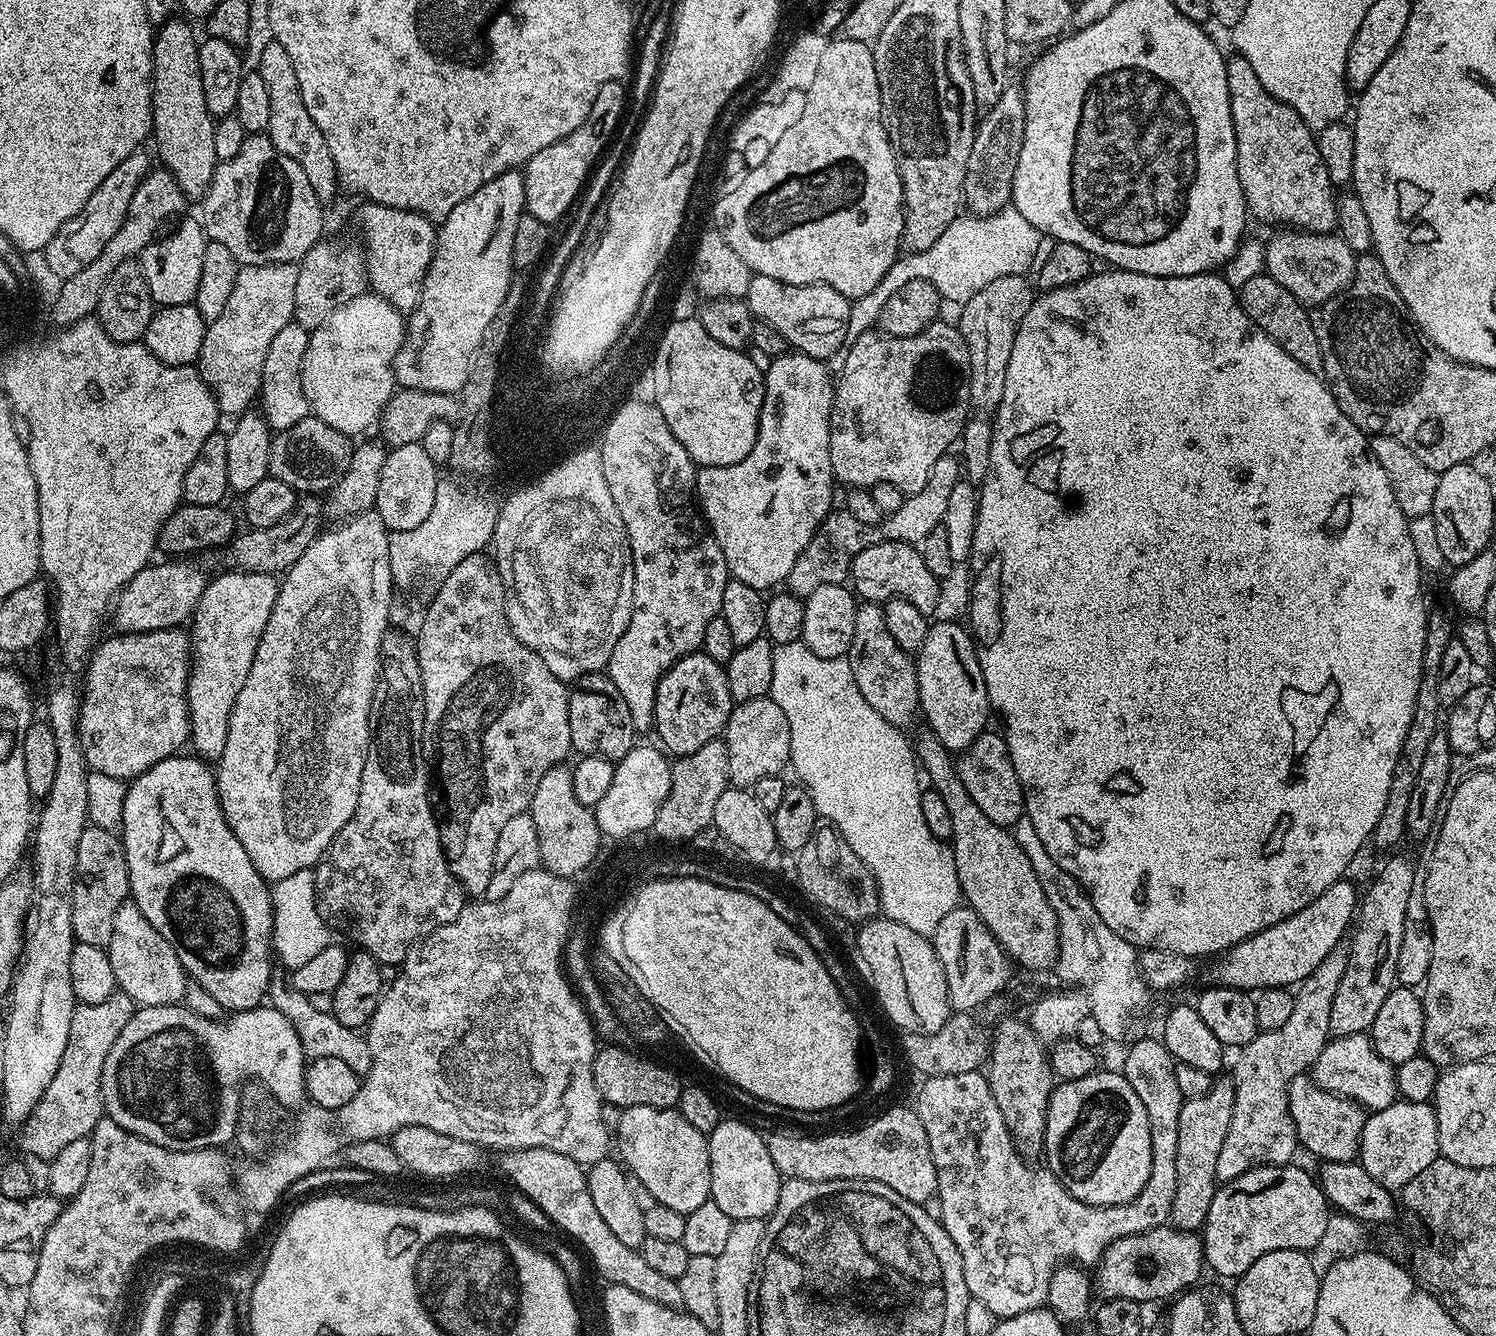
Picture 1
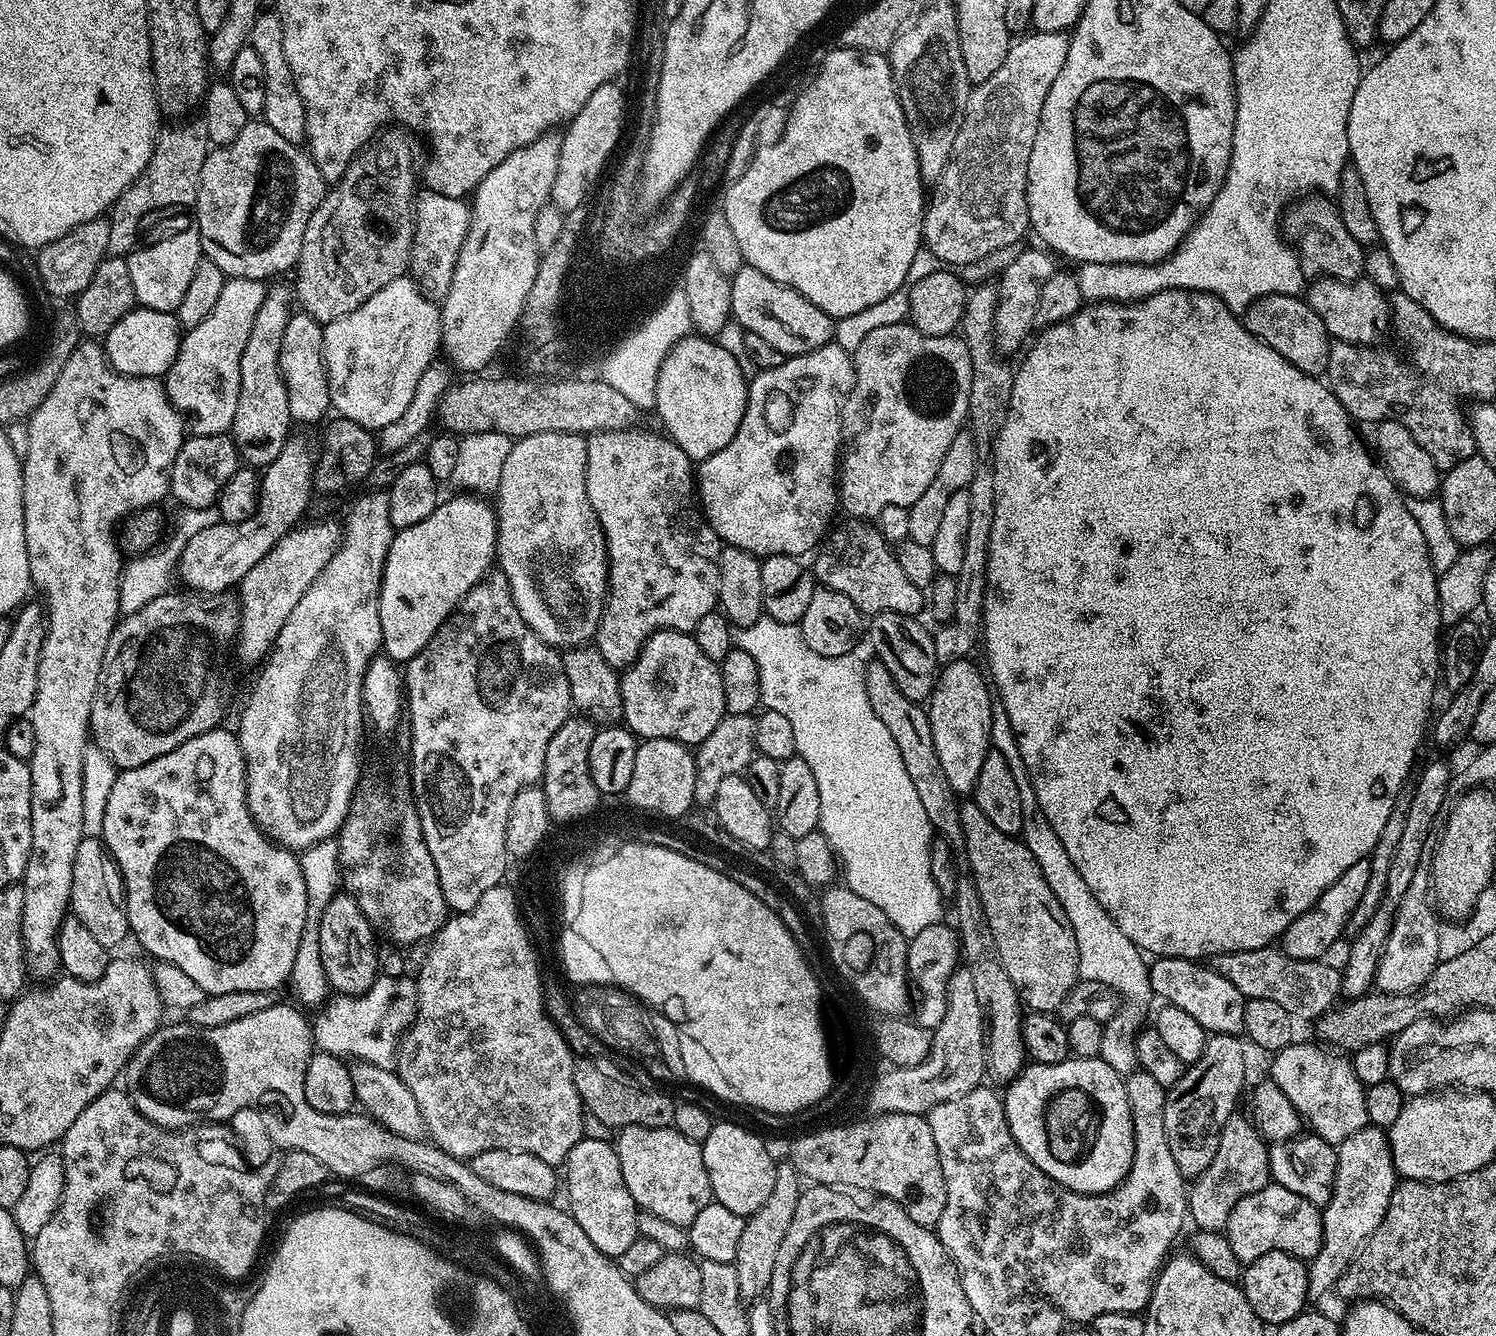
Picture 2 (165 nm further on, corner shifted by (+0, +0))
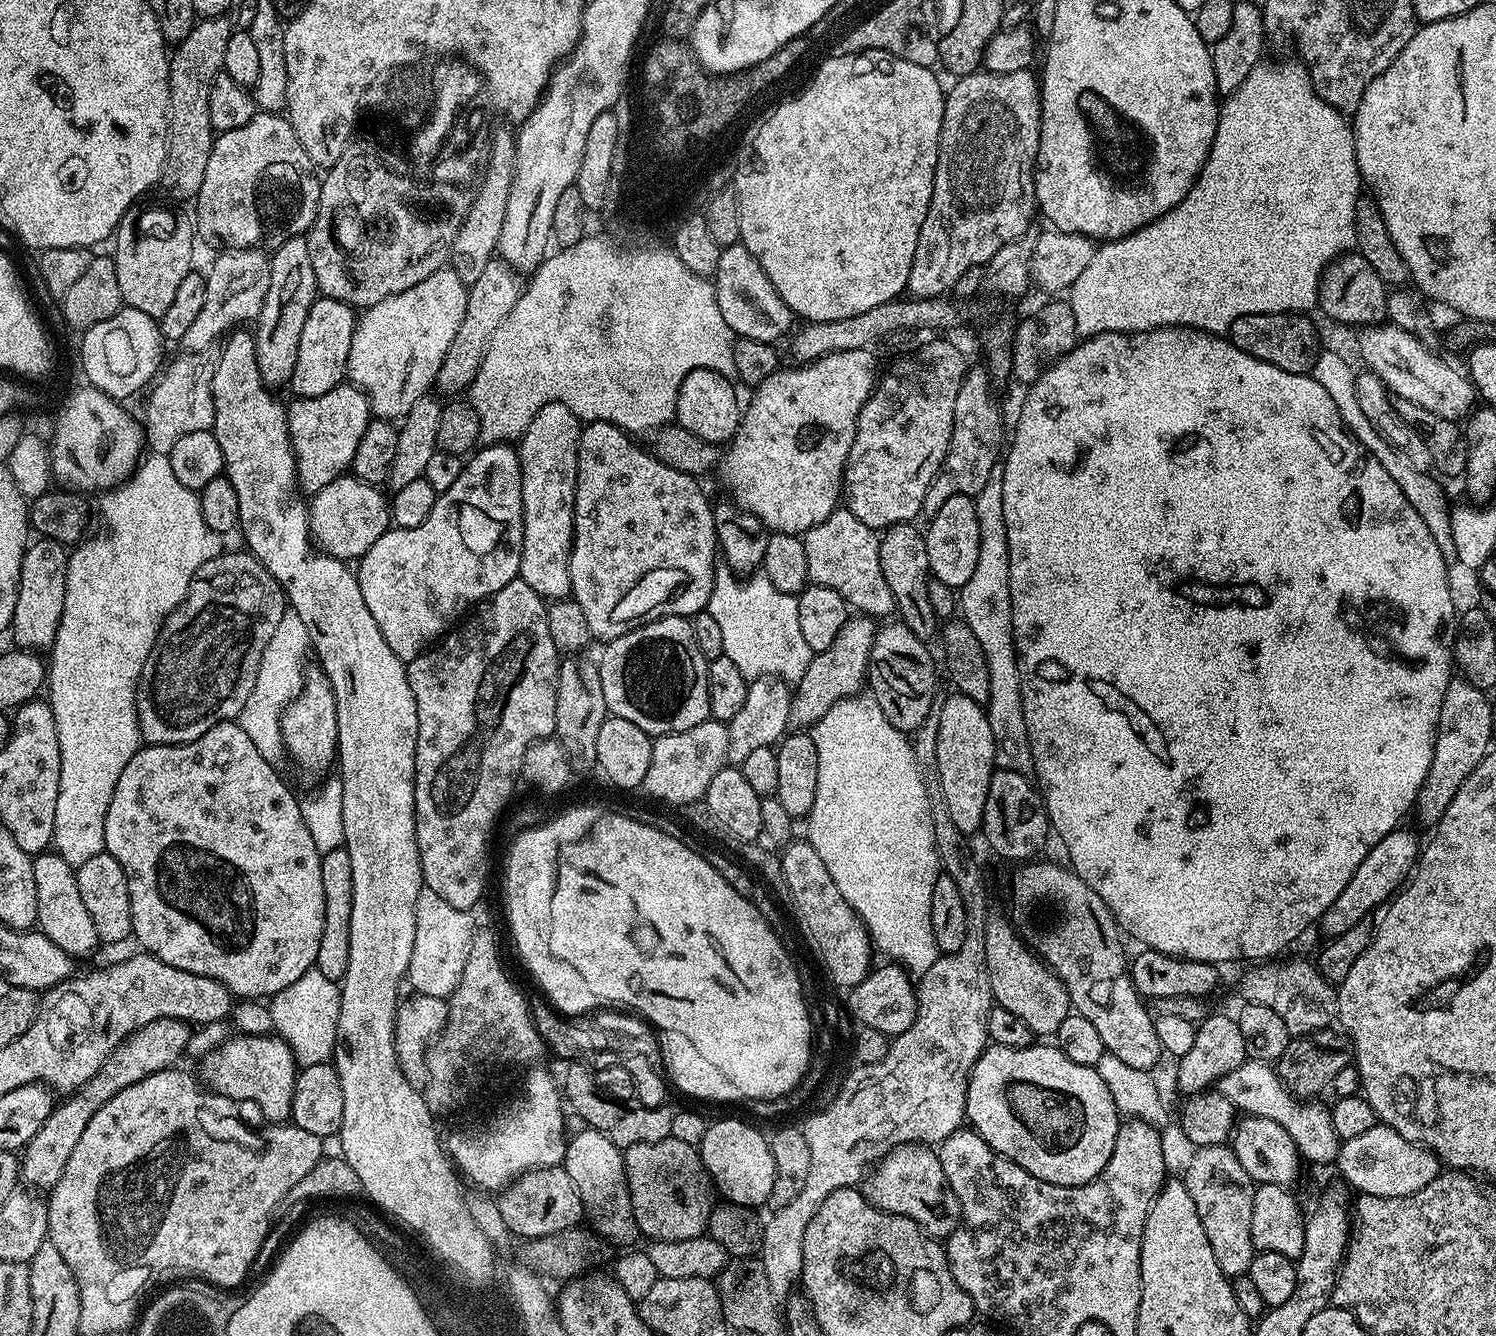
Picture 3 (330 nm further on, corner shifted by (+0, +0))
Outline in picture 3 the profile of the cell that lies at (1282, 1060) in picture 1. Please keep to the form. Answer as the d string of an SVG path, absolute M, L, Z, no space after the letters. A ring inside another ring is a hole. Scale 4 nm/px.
M1227 1143L1200 1146L1193 1152L1196 1153L1189 1158L1182 1179L1190 1198L1194 1198L1198 1218L1202 1218L1202 1230L1210 1238L1210 1250L1214 1250L1214 1258L1218 1258L1224 1276L1247 1276L1254 1255L1250 1222L1257 1185Z

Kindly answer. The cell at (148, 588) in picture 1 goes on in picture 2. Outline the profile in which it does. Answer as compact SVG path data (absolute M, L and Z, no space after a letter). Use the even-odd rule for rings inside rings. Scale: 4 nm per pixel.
M297 434L289 435L288 441L286 442L286 446L282 446L282 454L278 454L278 458L274 458L274 462L270 462L268 464L268 467L263 469L262 475L260 476L260 500L256 504L256 513L254 513L254 515L250 519L248 519L246 522L238 522L237 524L225 524L221 522L219 524L215 524L214 526L206 526L202 530L198 530L198 534L194 534L194 538L190 538L188 540L186 546L182 550L182 554L180 555L180 563L178 565L178 580L181 580L181 582L184 583L181 585L183 585L185 589L188 589L194 592L199 592L201 594L224 594L224 593L227 593L229 590L235 589L237 585L239 585L240 580L242 578L246 578L246 574L250 574L250 570L254 570L254 566L258 566L258 562L262 562L262 558L266 558L266 554L270 554L270 550L274 550L274 546L279 542L279 540L281 540L281 538L283 538L285 534L292 531L293 528L297 527L297 525L299 525L301 521L305 519L304 511L307 510L308 503L310 503L312 500L312 480L314 484L314 477L316 476L316 462L318 459L318 444L317 444L317 441L315 444L315 442L312 441L311 438L308 436L296 436L296 435Z

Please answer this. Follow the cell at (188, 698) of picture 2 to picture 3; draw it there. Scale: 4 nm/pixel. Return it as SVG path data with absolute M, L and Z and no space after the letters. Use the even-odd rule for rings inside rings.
M225 550L220 555L210 558L210 562L203 564L198 570L198 574L190 582L188 597L168 615L150 650L150 658L146 658L146 666L140 675L140 686L136 690L136 713L140 719L141 737L148 744L189 744L202 738L202 734L206 734L206 730L210 730L210 726L227 720L235 721L239 717L242 706L246 706L246 698L250 698L250 690L254 690L254 682L258 678L258 666L262 662L262 650L266 650L266 642L270 642L270 638L274 638L274 630L278 630L278 622L282 622L285 611L284 587L281 586L279 580L271 576L266 570L266 566L262 566L251 552Z

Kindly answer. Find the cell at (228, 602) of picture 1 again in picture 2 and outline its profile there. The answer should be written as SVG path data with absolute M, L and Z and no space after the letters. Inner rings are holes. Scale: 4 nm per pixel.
M320 520L317 524L301 523L279 540L242 578L238 585L238 599L240 602L240 630L234 641L234 652L240 655L244 664L259 665L272 651L272 644L278 638L278 630L286 626L286 618L290 618L290 610L298 606L298 598L310 590L314 578L322 574L326 562L340 547L342 543L342 528L339 523L332 520ZM260 660L260 661L259 661Z

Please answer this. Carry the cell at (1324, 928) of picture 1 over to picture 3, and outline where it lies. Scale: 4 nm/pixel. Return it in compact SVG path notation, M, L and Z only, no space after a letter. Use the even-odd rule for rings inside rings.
M1401 826L1395 832L1386 834L1386 838L1382 838L1382 842L1378 842L1378 846L1374 846L1374 850L1370 850L1366 858L1362 858L1362 866L1354 870L1346 890L1338 894L1338 898L1318 921L1319 931L1323 935L1325 932L1325 937L1341 936L1346 934L1346 930L1350 930L1350 926L1365 923L1369 919L1368 915L1376 907L1379 909L1389 898L1395 897L1401 885L1409 879L1414 861L1422 851L1422 844L1421 841L1416 841L1415 834L1407 832L1406 828Z

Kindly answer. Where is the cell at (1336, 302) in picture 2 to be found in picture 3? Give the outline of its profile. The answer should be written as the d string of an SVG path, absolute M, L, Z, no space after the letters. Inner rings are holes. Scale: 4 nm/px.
M1387 322L1365 327L1361 332L1360 356L1368 363L1367 371L1378 374L1393 397L1414 402L1414 406L1422 406L1422 410L1430 410L1443 420L1460 422L1473 411L1478 393L1471 379L1461 369L1460 373L1446 361L1431 356L1429 345Z

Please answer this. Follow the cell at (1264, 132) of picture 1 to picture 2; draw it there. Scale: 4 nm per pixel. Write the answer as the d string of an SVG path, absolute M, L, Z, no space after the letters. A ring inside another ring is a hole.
M1305 199L1289 207L1283 213L1282 220L1286 225L1287 235L1294 241L1294 247L1300 258L1300 268L1305 277L1359 280L1364 276L1365 245L1354 242L1354 237L1346 230L1346 225L1342 223L1342 218L1331 199Z

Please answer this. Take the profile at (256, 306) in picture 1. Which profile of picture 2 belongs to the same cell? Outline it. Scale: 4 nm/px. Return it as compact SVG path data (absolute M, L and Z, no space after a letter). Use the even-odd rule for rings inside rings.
M237 276L225 279L222 295L210 314L183 333L178 358L162 383L177 412L196 416L190 420L195 435L222 436L231 429L242 382L242 350L246 350L250 330L254 330L254 320L267 296L265 281Z

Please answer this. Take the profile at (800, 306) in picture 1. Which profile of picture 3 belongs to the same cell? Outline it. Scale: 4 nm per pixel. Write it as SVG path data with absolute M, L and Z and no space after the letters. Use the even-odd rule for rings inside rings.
M743 243L721 247L718 258L718 270L714 277L714 287L718 298L718 310L722 310L722 318L726 318L726 326L737 337L745 336L758 342L780 342L793 331L794 314L782 302L778 290L770 282L770 278L762 270L762 266L746 250Z

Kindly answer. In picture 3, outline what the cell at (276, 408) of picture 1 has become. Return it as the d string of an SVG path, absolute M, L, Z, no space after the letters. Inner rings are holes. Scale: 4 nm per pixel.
M320 296L312 303L302 325L302 338L298 338L298 362L294 362L290 385L297 397L318 398L318 394L326 394L345 383L357 319L357 309L329 296Z

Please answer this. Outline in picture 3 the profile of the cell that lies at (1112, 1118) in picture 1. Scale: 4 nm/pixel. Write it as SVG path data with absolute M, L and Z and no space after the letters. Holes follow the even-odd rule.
M1034 1042L1028 1048L1001 1044L985 1048L968 1075L964 1114L967 1123L999 1156L1013 1160L1034 1178L1067 1188L1090 1182L1110 1162L1122 1123L1110 1086L1096 1069L1070 1062L1060 1048L1048 1042Z

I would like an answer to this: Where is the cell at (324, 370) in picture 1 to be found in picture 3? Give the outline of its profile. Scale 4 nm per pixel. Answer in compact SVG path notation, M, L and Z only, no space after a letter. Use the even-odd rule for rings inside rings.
M445 266L418 282L418 286L410 286L410 290L402 290L402 294L394 294L372 308L363 309L350 344L347 379L367 394L368 404L379 419L399 421L418 398L426 395L431 389L428 387L437 383L442 358L446 358L446 350L450 350L450 342L454 342L454 334L458 334L458 326L462 326L462 318L466 318L468 289L469 285L460 281L455 268Z

